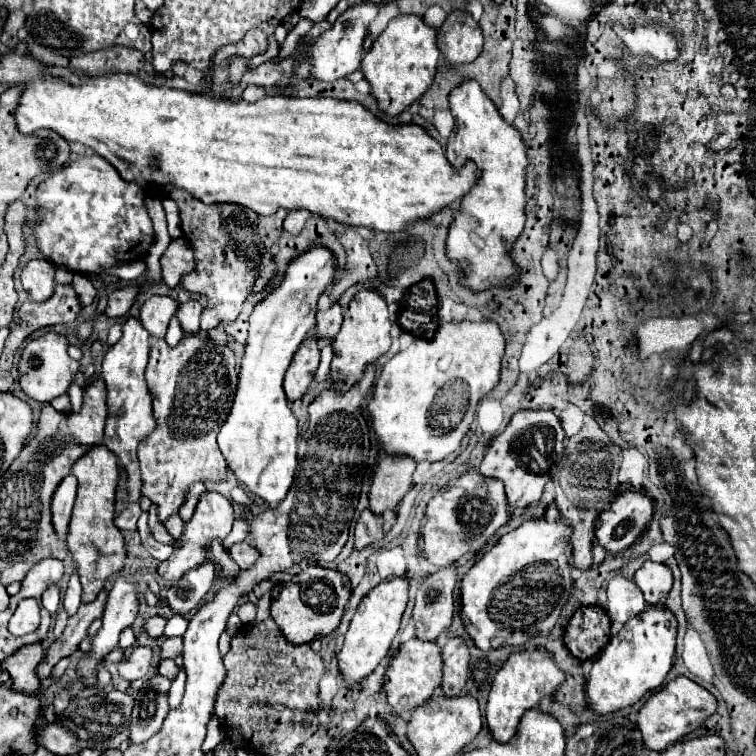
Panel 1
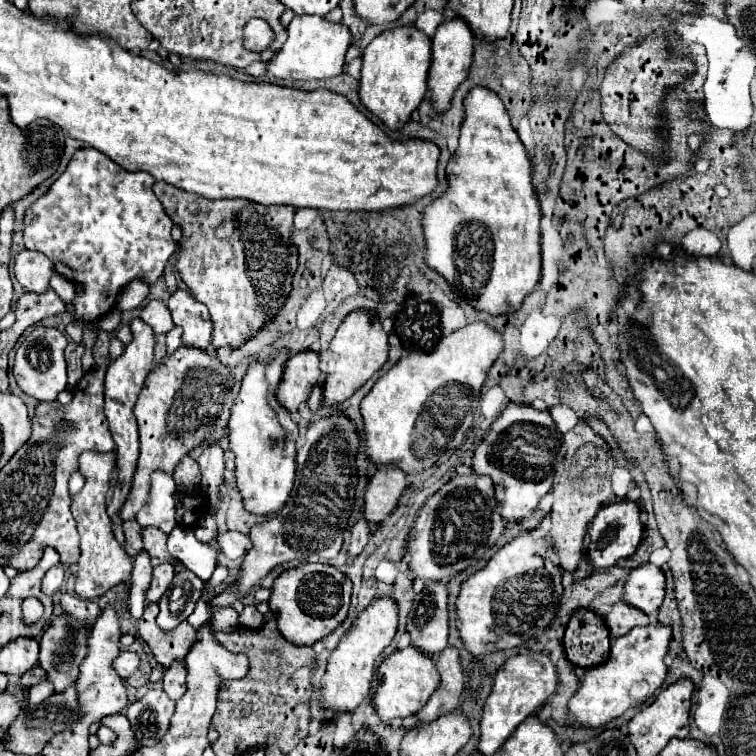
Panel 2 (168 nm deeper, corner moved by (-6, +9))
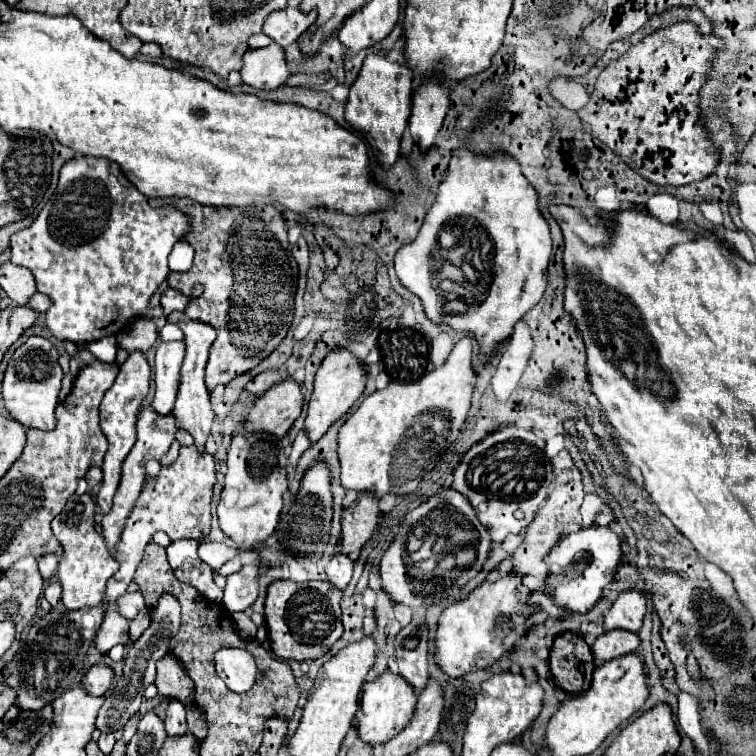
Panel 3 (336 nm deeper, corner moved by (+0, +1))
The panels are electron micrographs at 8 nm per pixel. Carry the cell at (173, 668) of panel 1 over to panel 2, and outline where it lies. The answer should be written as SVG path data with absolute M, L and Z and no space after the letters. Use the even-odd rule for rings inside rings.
M180 662L172 666L172 670L164 672L162 688L172 700L178 700L186 692L186 668L180 666Z

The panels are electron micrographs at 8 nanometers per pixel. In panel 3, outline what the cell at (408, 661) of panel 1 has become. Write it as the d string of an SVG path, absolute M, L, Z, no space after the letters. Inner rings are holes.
M386 670L374 682L366 682L360 700L360 710L356 712L356 728L360 738L370 744L388 742L406 728L406 722L410 722L410 718L414 716L416 702L418 702L418 690L414 690L400 674Z

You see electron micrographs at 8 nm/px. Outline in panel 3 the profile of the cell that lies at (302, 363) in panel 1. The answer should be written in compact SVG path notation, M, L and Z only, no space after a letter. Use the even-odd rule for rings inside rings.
M286 378L256 398L248 414L250 432L270 432L284 438L300 416L304 404L302 386L294 378Z

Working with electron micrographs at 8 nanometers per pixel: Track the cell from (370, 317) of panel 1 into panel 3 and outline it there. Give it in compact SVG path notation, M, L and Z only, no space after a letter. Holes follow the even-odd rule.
M346 348L330 350L330 354L322 360L322 364L320 364L320 368L316 372L314 392L312 392L312 398L308 402L308 414L306 414L304 428L308 432L310 442L320 440L320 436L354 406L354 402L364 392L366 378L368 378L366 364L362 360L358 360L350 350L346 350Z

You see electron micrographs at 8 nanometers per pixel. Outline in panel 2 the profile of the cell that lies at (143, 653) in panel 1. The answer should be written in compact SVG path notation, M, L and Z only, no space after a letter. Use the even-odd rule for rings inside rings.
M122 650L116 656L116 660L112 662L112 666L114 666L114 670L116 670L116 674L120 678L128 678L138 668L138 654L128 652L128 650Z

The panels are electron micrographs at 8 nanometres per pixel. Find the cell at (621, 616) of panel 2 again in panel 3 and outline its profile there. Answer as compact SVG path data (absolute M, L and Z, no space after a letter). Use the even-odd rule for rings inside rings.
M608 630L600 634L592 646L594 664L600 666L606 660L618 658L622 654L630 654L640 646L638 634L630 634L630 630Z

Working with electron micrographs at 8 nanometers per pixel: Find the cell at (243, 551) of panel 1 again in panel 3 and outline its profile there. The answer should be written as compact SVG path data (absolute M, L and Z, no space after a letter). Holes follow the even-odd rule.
M204 540L198 548L198 556L214 570L218 570L222 564L236 558L238 554L240 550L236 546L228 546L226 542L214 542L214 540Z

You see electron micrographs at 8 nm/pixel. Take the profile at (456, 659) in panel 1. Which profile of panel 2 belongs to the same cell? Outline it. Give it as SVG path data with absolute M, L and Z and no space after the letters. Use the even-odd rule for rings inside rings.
M446 648L436 656L436 670L440 674L440 686L430 696L428 704L414 716L414 726L430 724L438 720L440 716L452 712L458 706L462 688L464 688L464 676L460 668L458 650Z

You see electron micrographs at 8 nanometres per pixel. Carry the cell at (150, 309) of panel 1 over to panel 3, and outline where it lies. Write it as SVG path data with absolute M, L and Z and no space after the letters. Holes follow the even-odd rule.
M142 316L132 324L130 334L126 336L118 336L118 346L130 350L130 352L148 352L152 348L152 344L158 340L158 328L154 324L154 320Z

